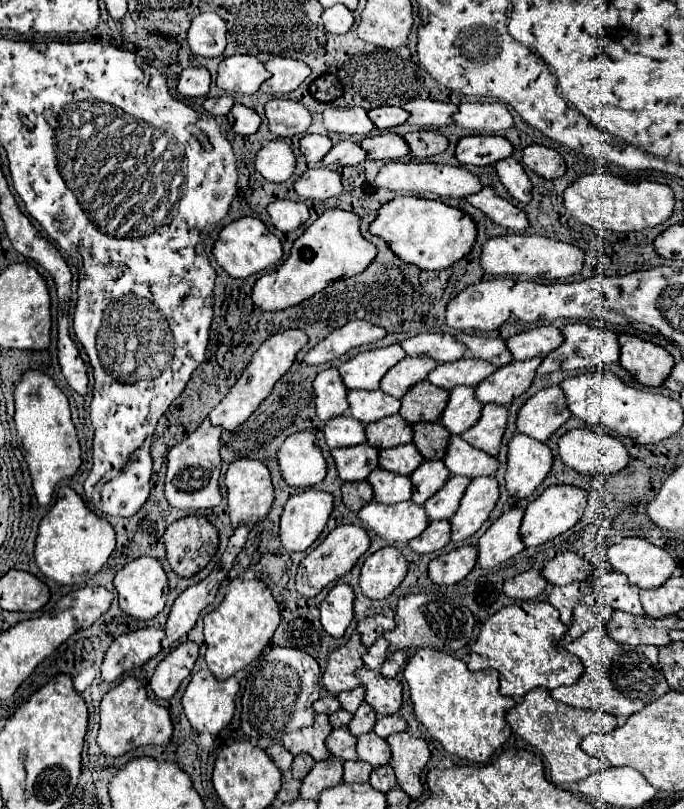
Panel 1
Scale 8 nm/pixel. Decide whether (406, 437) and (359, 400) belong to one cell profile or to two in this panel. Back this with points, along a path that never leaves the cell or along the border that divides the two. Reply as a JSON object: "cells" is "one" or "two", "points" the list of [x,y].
{"cells":"two","points":[[365,426],[368,425],[368,423],[379,421],[384,417],[399,414]]}

